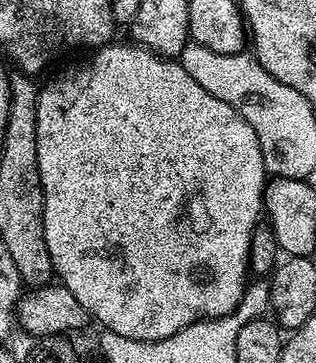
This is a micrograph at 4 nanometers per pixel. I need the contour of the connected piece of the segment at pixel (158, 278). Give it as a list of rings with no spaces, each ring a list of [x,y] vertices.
[[[109,42],[103,48],[95,49],[91,53],[92,61],[85,68],[78,69],[73,76],[64,76],[61,80],[52,80],[48,85],[43,85],[40,88],[40,97],[38,98],[38,170],[40,171],[40,181],[44,191],[46,250],[50,250],[52,271],[58,277],[59,283],[68,288],[70,294],[74,294],[74,298],[78,298],[78,302],[82,302],[82,306],[88,311],[89,317],[95,323],[97,320],[101,324],[99,326],[101,329],[114,334],[122,334],[122,338],[161,340],[162,338],[170,338],[170,334],[178,334],[178,330],[182,330],[199,320],[213,320],[219,316],[230,314],[236,309],[240,299],[244,297],[244,289],[246,287],[244,276],[247,277],[249,275],[250,238],[254,234],[256,225],[261,223],[262,213],[264,212],[266,173],[264,171],[264,159],[262,158],[262,145],[260,145],[258,134],[254,134],[254,126],[250,126],[250,122],[246,122],[246,118],[242,118],[242,114],[238,114],[238,110],[234,110],[234,106],[226,106],[226,102],[222,102],[222,98],[214,98],[214,94],[209,94],[206,90],[202,90],[202,86],[198,86],[198,82],[194,82],[194,78],[190,78],[190,74],[186,74],[186,70],[182,70],[182,66],[175,59],[157,56],[149,48],[142,48],[135,42],[127,42],[128,44],[116,43]]]

